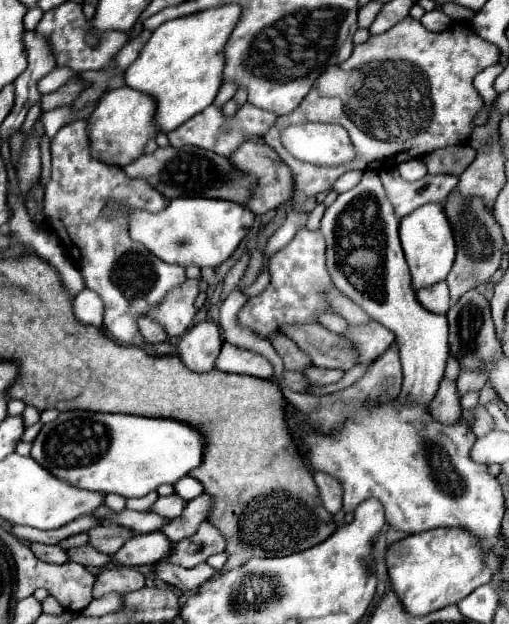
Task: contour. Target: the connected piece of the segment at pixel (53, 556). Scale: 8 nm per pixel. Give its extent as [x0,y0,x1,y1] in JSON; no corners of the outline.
[31,543,69,563]

